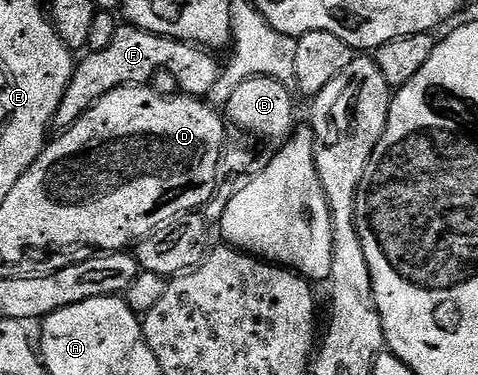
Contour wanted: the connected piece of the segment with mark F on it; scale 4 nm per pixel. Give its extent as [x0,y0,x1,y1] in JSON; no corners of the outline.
[52,23,220,131]

